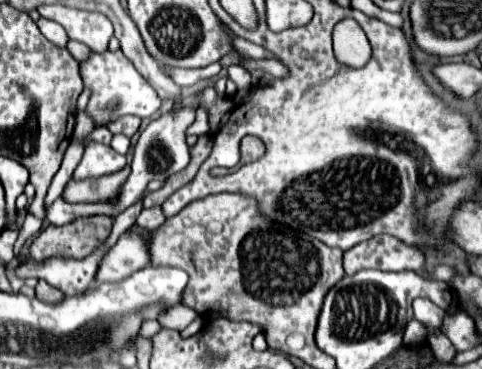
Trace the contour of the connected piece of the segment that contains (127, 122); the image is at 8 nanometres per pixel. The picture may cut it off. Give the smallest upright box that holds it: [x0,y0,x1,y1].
[108,116,140,136]

